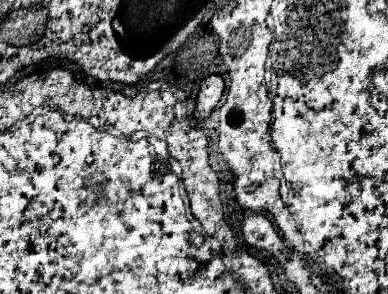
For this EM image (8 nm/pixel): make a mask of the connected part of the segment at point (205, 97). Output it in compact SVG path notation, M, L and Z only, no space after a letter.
M210 75L202 81L198 97L196 97L196 119L198 121L210 117L210 113L214 111L214 107L218 105L222 97L222 91L224 91L224 81L220 75Z

